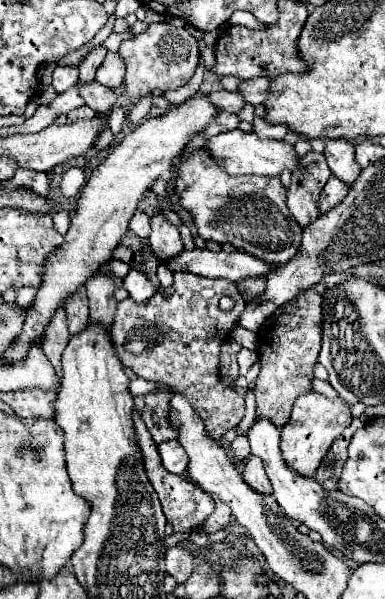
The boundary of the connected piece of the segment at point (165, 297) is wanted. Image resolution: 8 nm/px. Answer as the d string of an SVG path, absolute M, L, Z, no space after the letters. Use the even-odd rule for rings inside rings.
M175 271L173 285L159 289L147 303L137 305L125 299L117 305L111 329L117 357L125 367L133 369L137 377L157 383L155 391L145 393L143 407L143 421L157 445L177 437L177 429L173 429L169 421L171 395L175 393L189 399L211 439L221 439L223 433L237 427L243 419L243 397L219 381L219 347L227 339L225 331L231 331L231 325L239 321L243 307L245 299L233 281L207 279L187 271ZM223 295L235 299L231 311L219 309L219 299Z

